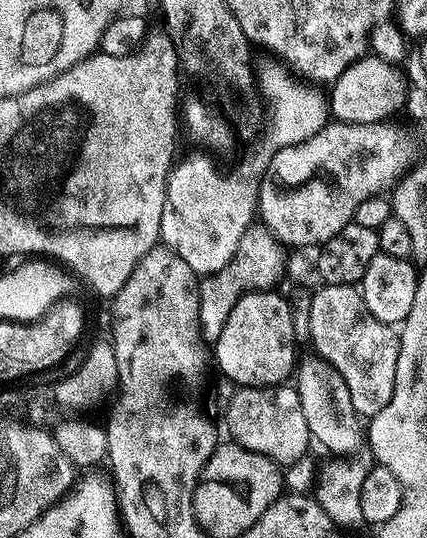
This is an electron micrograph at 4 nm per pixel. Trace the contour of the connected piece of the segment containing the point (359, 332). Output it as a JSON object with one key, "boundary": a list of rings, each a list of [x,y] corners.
{"boundary":[[[322,285],[311,295],[314,295],[310,299],[313,354],[334,367],[344,379],[359,416],[373,417],[392,401],[399,332],[391,324],[376,321],[376,317],[368,313],[368,305],[364,305],[364,297],[357,286]]]}

